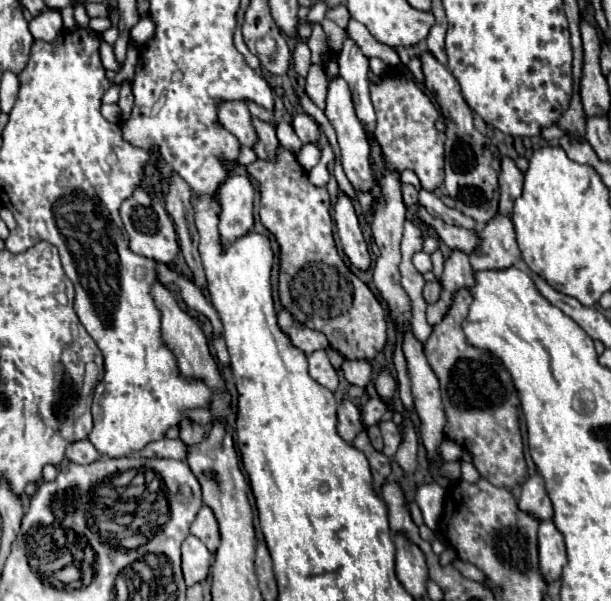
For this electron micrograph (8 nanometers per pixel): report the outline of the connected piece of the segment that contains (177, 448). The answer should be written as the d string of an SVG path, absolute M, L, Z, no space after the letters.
M162 438L156 442L150 442L146 448L142 448L138 454L146 458L174 458L174 460L186 460L184 456L186 444L182 440L170 440Z

